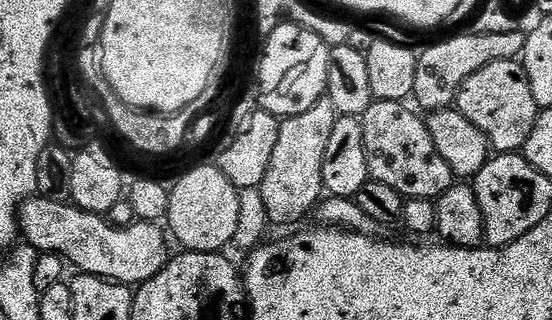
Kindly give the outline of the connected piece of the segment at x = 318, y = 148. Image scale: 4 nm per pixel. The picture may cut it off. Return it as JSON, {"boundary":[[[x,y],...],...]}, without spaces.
{"boundary":[[[327,95],[314,102],[306,114],[281,119],[278,143],[270,157],[270,170],[266,170],[266,178],[262,178],[259,187],[262,202],[266,204],[266,214],[273,225],[298,223],[308,211],[309,215],[319,205],[325,195],[322,158],[326,158],[326,146],[336,118],[334,102],[330,102]]]}

